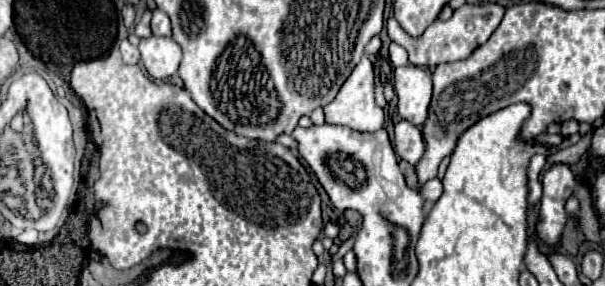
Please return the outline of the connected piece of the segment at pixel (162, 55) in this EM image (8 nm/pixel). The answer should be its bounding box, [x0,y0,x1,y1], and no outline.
[139,37,181,81]

